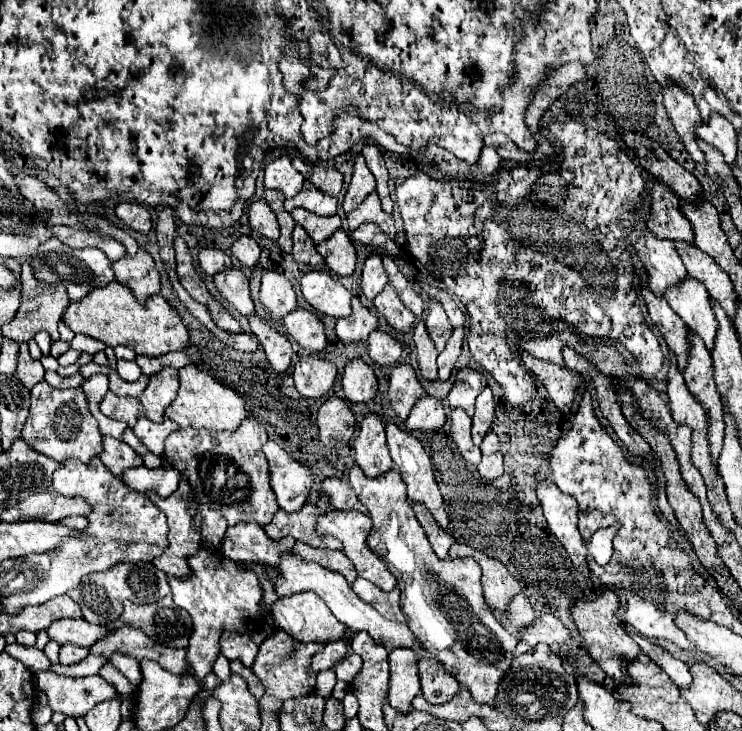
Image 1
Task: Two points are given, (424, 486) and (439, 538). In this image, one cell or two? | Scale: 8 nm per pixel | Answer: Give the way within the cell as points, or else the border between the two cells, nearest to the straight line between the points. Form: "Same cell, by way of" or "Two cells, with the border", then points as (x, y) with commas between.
Two cells, with the border (411, 503), (425, 504), (425, 507), (428, 508), (428, 510), (432, 513), (433, 519), (436, 519), (436, 522), (443, 529), (447, 529)

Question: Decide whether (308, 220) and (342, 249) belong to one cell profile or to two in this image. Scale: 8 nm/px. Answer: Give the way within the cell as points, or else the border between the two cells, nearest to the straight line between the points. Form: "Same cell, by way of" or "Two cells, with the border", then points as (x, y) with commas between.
Two cells, with the border (317, 245), (320, 244), (320, 242), (327, 240), (330, 236), (332, 236), (334, 232), (336, 232), (336, 230), (338, 230), (338, 228), (341, 227)

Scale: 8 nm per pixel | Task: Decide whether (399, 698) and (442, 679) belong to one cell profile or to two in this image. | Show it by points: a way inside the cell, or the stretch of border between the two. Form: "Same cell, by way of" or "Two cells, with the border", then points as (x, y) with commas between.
Two cells, with the border (420, 656), (418, 666), (420, 671), (421, 693)

